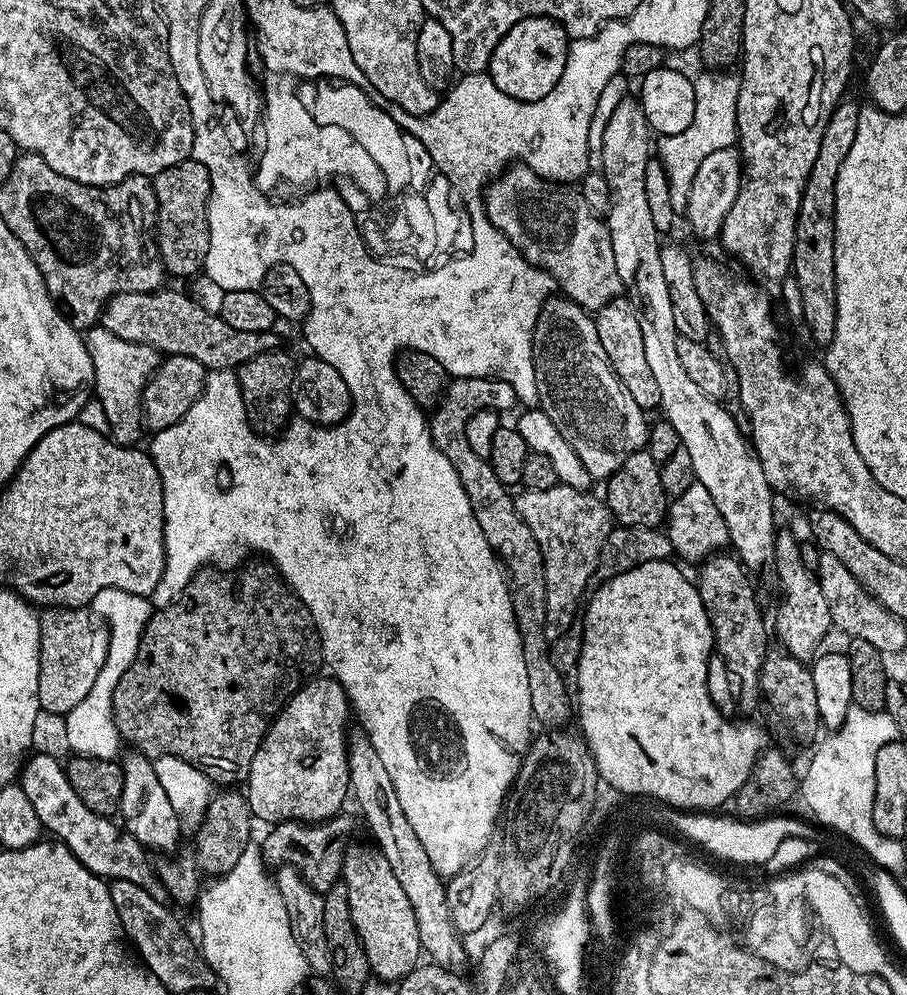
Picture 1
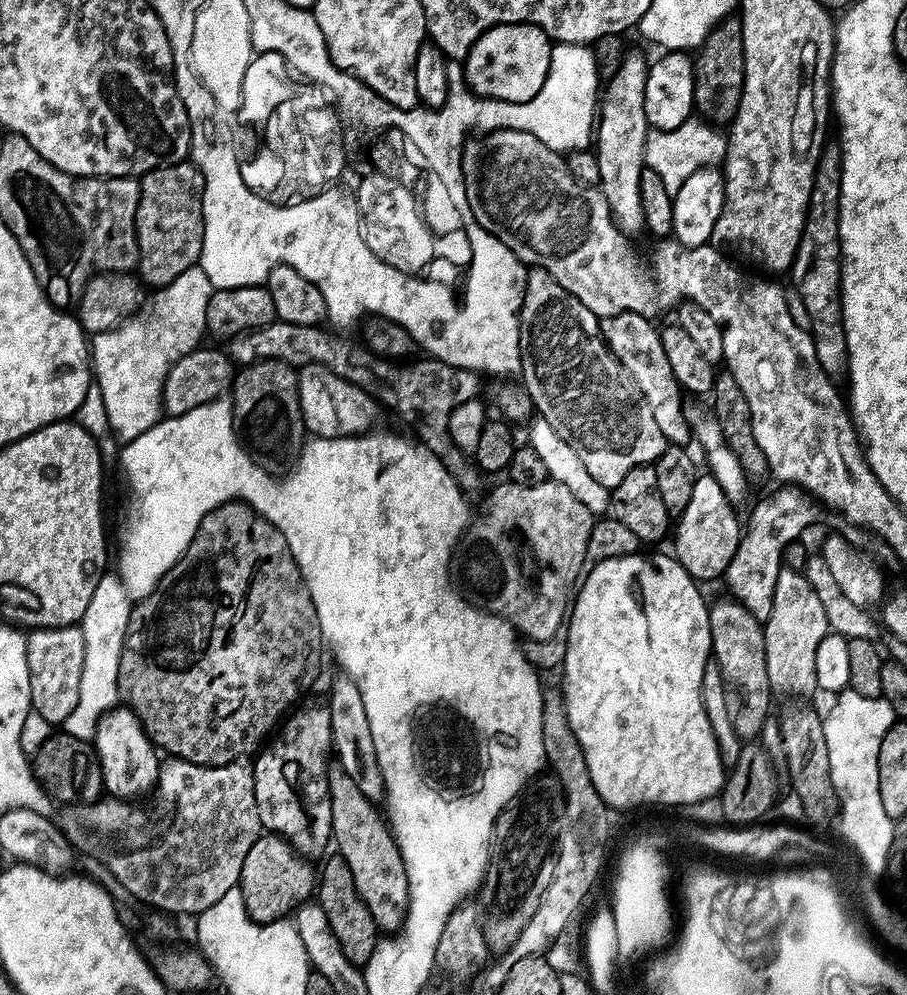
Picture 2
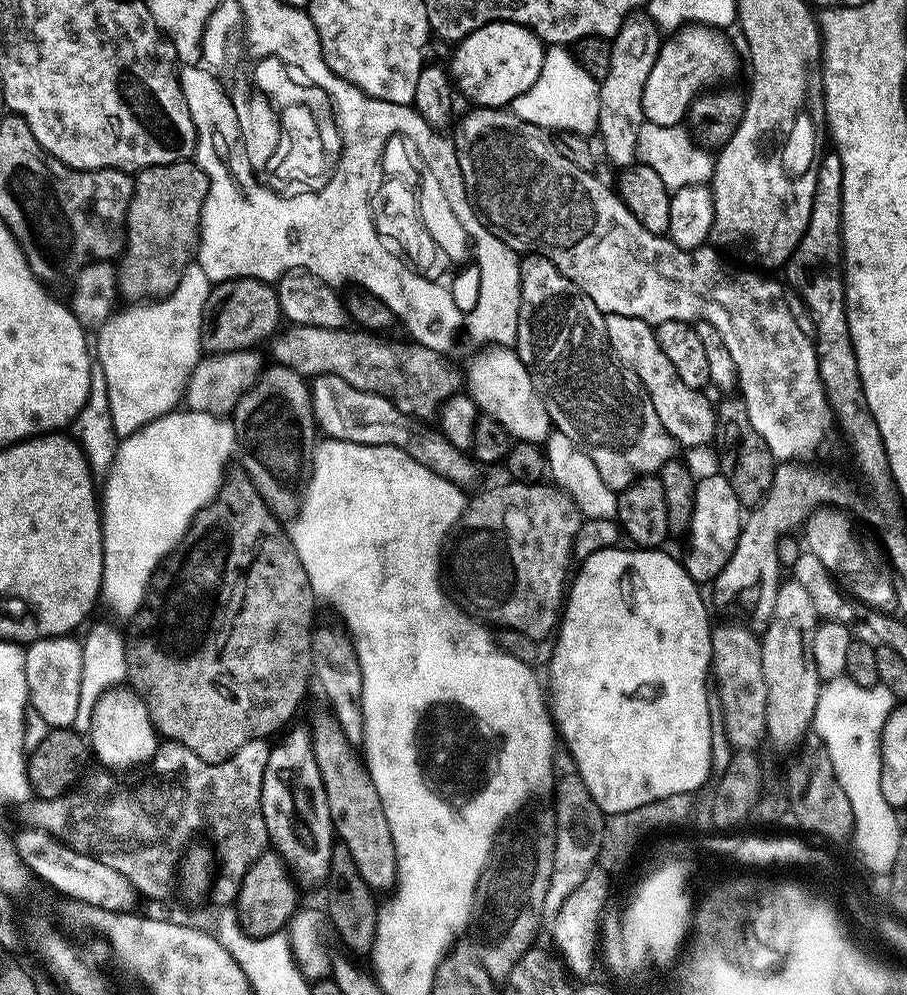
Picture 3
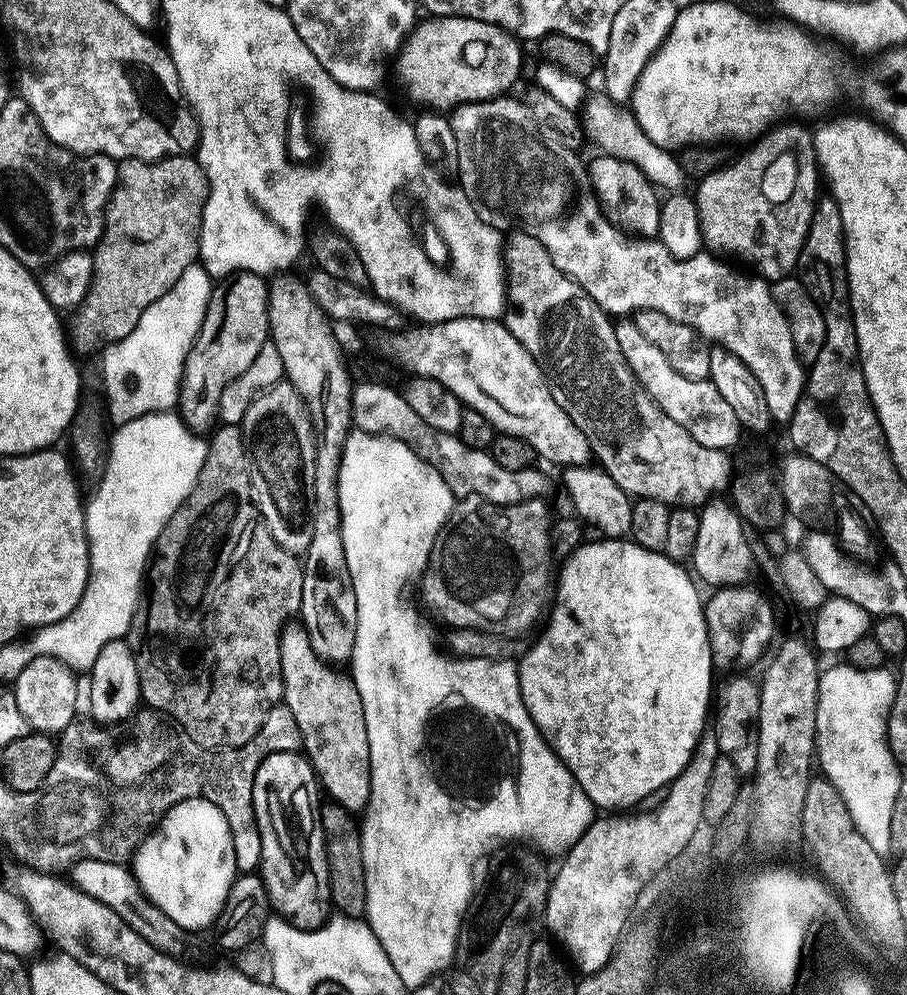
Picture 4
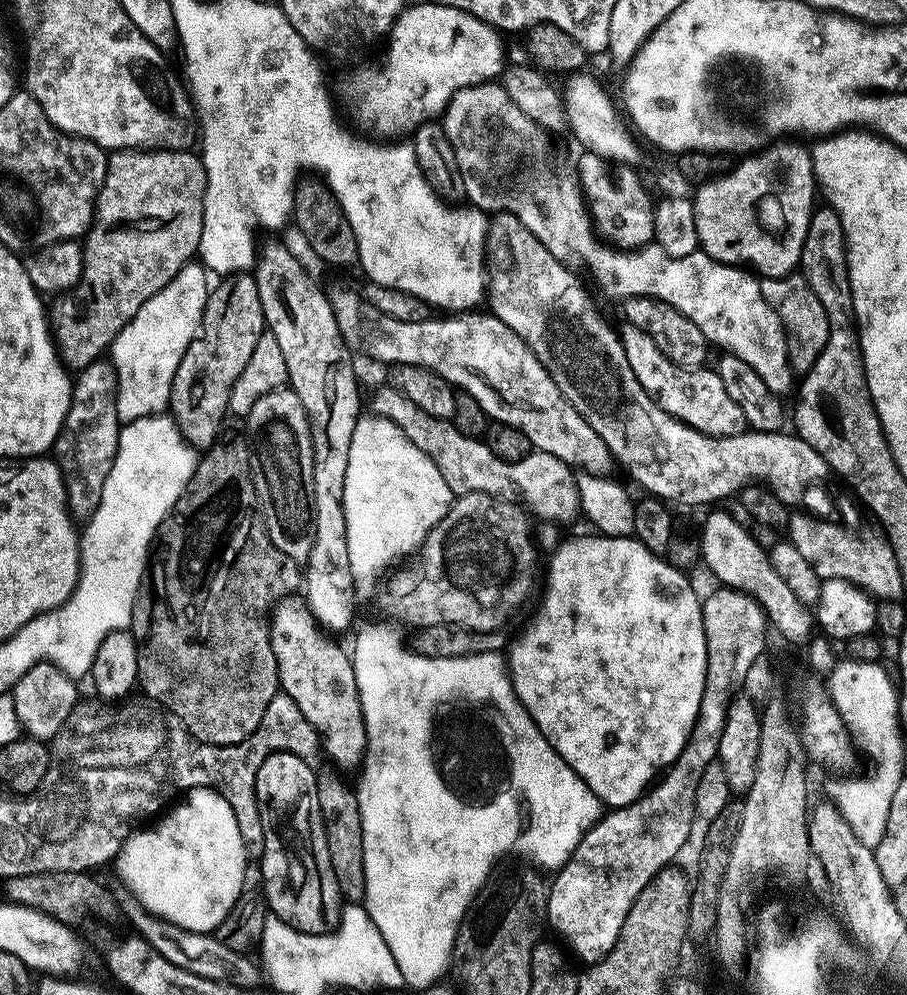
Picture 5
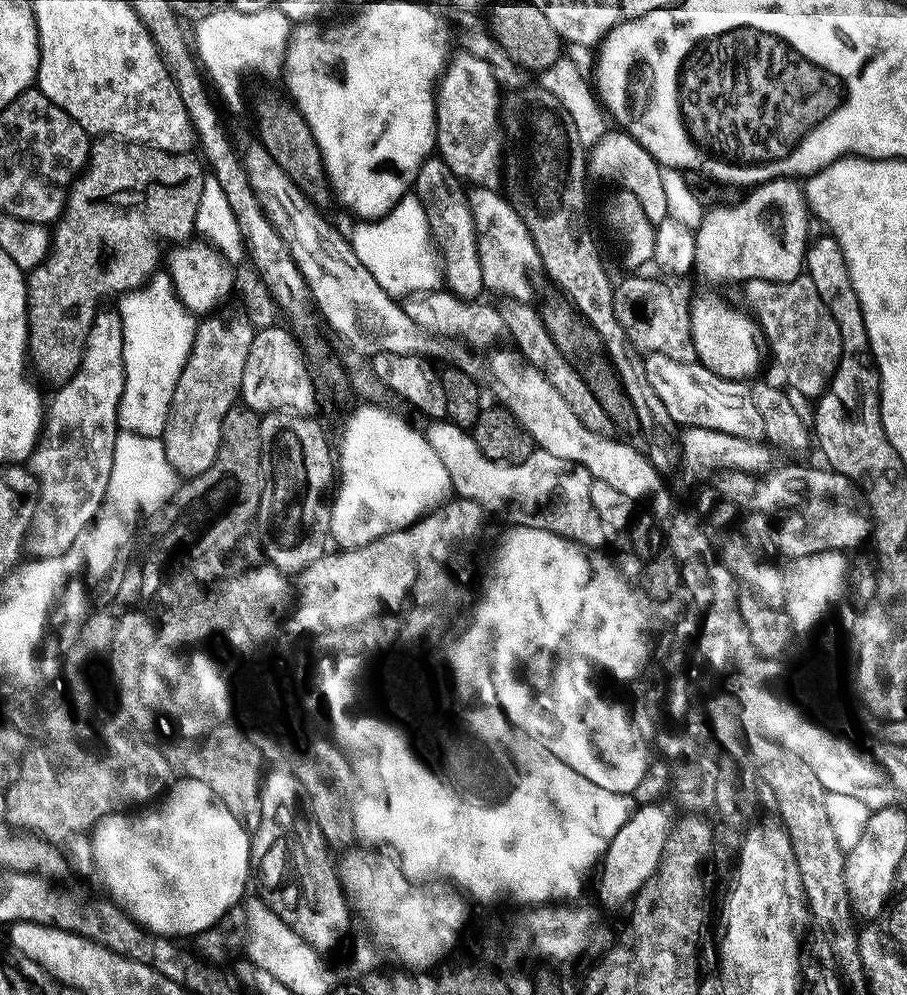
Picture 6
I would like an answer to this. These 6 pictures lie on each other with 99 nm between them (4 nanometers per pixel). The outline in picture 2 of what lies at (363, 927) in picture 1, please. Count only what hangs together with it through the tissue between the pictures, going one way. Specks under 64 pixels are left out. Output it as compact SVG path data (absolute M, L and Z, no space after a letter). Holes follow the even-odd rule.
M338 766L328 769L328 789L330 790L330 814L332 815L332 840L335 851L350 866L350 874L354 874L354 886L358 886L358 894L366 904L366 910L374 918L377 929L384 934L392 934L403 924L408 914L408 879L406 866L402 862L400 847L392 837L392 829L382 819L382 814L376 810L377 805L352 781L350 774Z

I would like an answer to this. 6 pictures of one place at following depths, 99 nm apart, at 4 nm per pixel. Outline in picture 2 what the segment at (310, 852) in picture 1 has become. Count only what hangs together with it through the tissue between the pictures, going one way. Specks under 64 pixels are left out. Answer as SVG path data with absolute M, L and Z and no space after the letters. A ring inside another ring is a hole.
M263 834L254 846L247 851L246 860L242 865L241 878L239 882L239 890L244 899L244 908L248 911L248 917L255 924L269 924L272 920L279 920L287 917L294 909L309 899L308 896L317 891L318 888L318 872L314 867L313 861L295 852L290 846L290 842L282 836L275 834Z

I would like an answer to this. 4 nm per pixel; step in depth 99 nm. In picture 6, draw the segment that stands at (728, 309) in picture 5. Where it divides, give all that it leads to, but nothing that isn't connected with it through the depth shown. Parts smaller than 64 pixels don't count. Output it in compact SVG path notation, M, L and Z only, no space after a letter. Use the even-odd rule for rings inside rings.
M461 54L458 57L455 55L451 59L436 90L435 147L455 176L478 188L499 189L501 187L500 171L504 168L504 128L500 125L500 95L502 95L502 89L497 84L490 66L479 60L477 56L467 54Z

